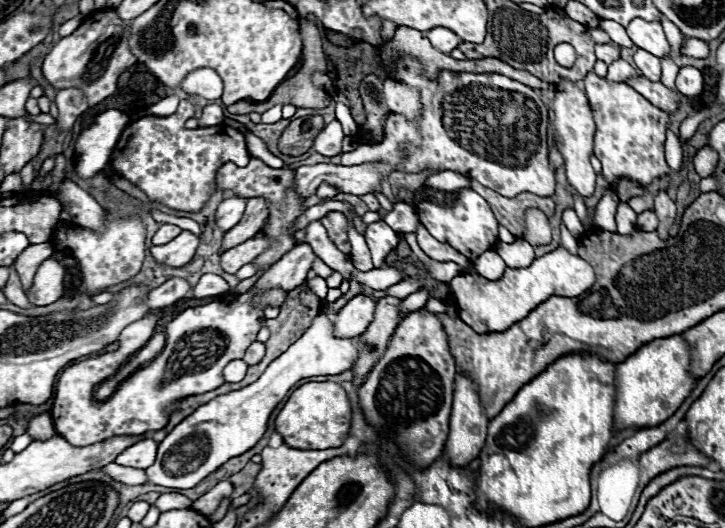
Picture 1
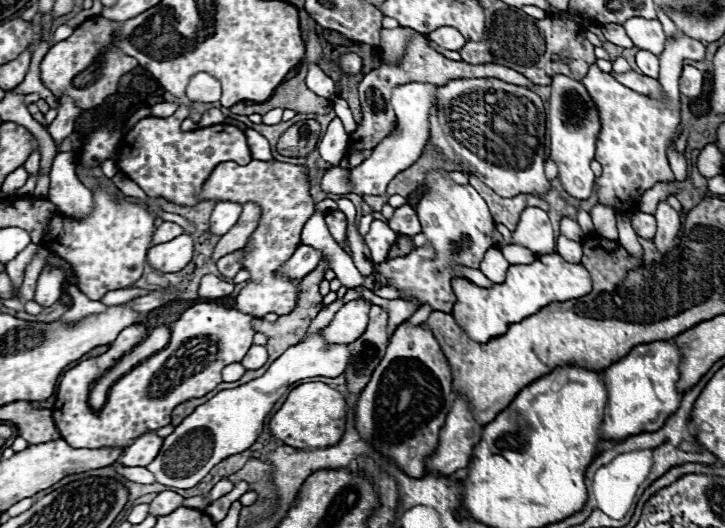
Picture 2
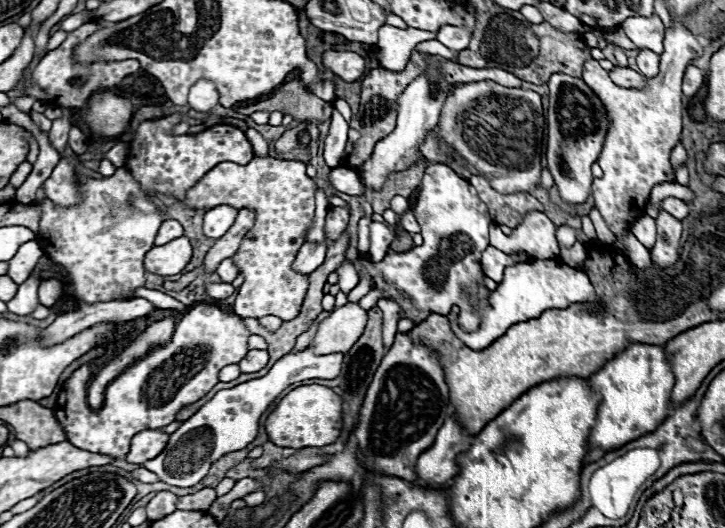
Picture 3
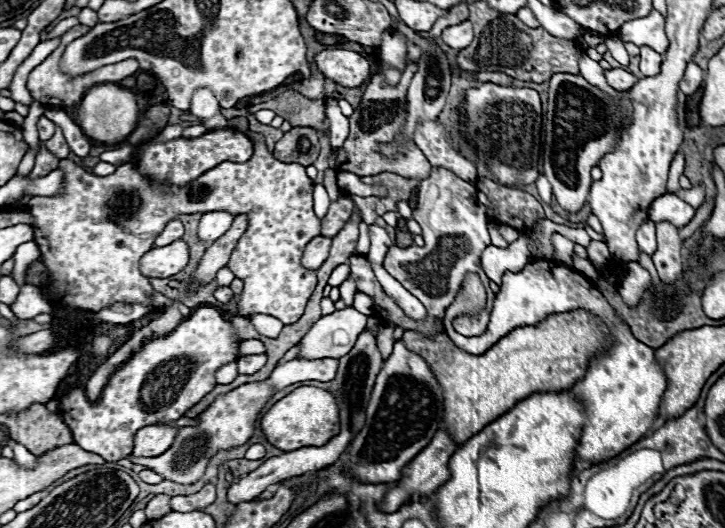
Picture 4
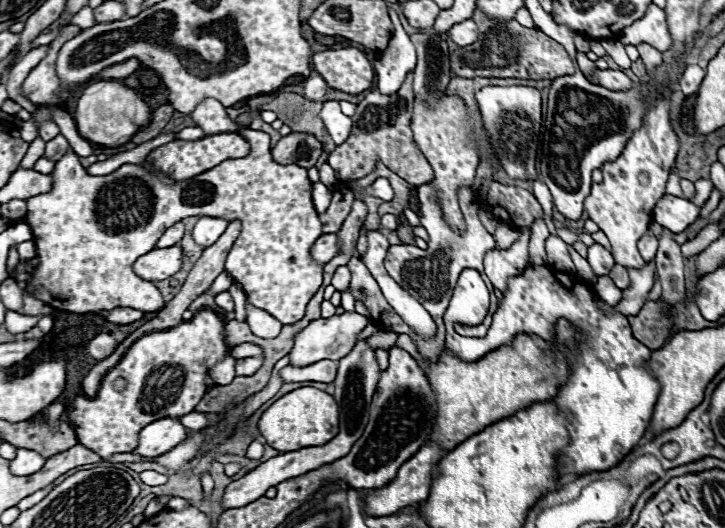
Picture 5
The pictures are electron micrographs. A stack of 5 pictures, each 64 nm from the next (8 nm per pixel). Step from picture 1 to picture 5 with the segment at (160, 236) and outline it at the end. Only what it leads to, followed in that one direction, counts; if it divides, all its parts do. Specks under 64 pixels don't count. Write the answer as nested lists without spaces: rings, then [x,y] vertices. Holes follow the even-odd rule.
[[[178,222],[178,224],[170,226],[170,228],[164,232],[164,236],[158,240],[156,246],[158,246],[158,248],[170,248],[170,246],[178,244],[178,242],[182,240],[182,236],[184,236],[184,224]]]

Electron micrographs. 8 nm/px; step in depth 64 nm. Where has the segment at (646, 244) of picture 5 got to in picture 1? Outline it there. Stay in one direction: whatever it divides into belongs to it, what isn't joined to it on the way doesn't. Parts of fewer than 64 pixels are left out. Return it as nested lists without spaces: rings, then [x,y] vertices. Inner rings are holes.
[[[642,212],[636,218],[636,228],[642,232],[654,232],[658,226],[658,218],[654,212]]]

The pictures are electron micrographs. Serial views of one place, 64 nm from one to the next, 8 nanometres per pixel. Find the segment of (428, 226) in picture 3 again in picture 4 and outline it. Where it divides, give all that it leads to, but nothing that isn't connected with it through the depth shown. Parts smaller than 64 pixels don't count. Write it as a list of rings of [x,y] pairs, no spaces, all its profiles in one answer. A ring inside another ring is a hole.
[[[432,168],[430,178],[422,180],[418,184],[418,206],[414,210],[414,220],[418,220],[418,224],[424,230],[426,246],[424,248],[410,246],[406,250],[388,250],[386,260],[384,260],[384,268],[426,306],[428,322],[422,326],[414,320],[408,320],[406,314],[384,294],[382,286],[374,278],[372,268],[368,266],[368,260],[364,256],[354,254],[348,264],[350,264],[350,270],[352,270],[354,282],[356,282],[356,290],[372,296],[374,316],[380,316],[382,320],[392,322],[394,326],[402,326],[404,330],[418,330],[418,332],[422,332],[422,336],[430,338],[432,334],[442,332],[442,316],[444,316],[446,308],[450,306],[450,302],[454,300],[466,272],[476,272],[476,274],[480,274],[480,279],[486,290],[486,304],[479,316],[459,316],[454,319],[453,326],[457,332],[466,337],[481,335],[488,325],[495,293],[490,289],[490,280],[482,272],[482,266],[480,266],[482,250],[486,246],[490,246],[492,242],[490,242],[488,226],[486,226],[486,220],[488,220],[486,218],[486,206],[482,206],[476,200],[474,184],[456,178],[448,170]]]

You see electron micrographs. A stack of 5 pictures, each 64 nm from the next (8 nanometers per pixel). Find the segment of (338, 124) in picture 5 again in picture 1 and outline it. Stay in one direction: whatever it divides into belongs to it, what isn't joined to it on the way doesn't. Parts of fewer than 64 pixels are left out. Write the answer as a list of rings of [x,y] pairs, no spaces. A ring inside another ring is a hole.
[[[332,120],[330,124],[326,124],[326,128],[314,140],[314,150],[322,156],[328,156],[328,158],[340,156],[342,154],[342,140],[344,140],[344,134],[340,128],[340,122]]]

